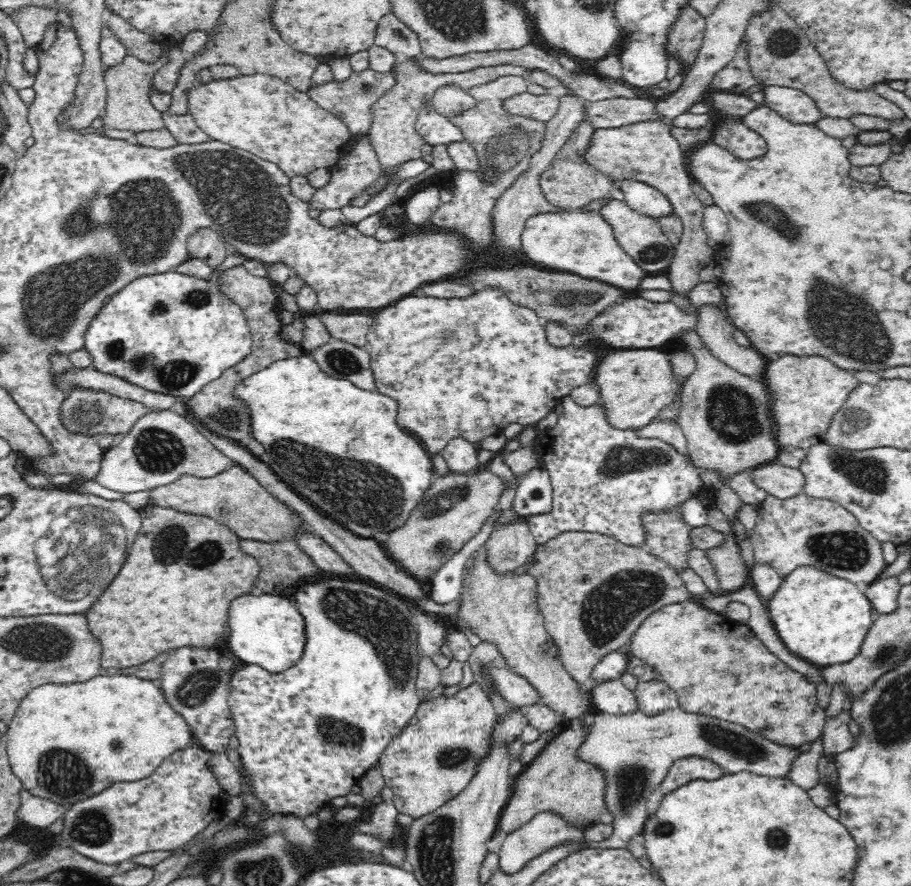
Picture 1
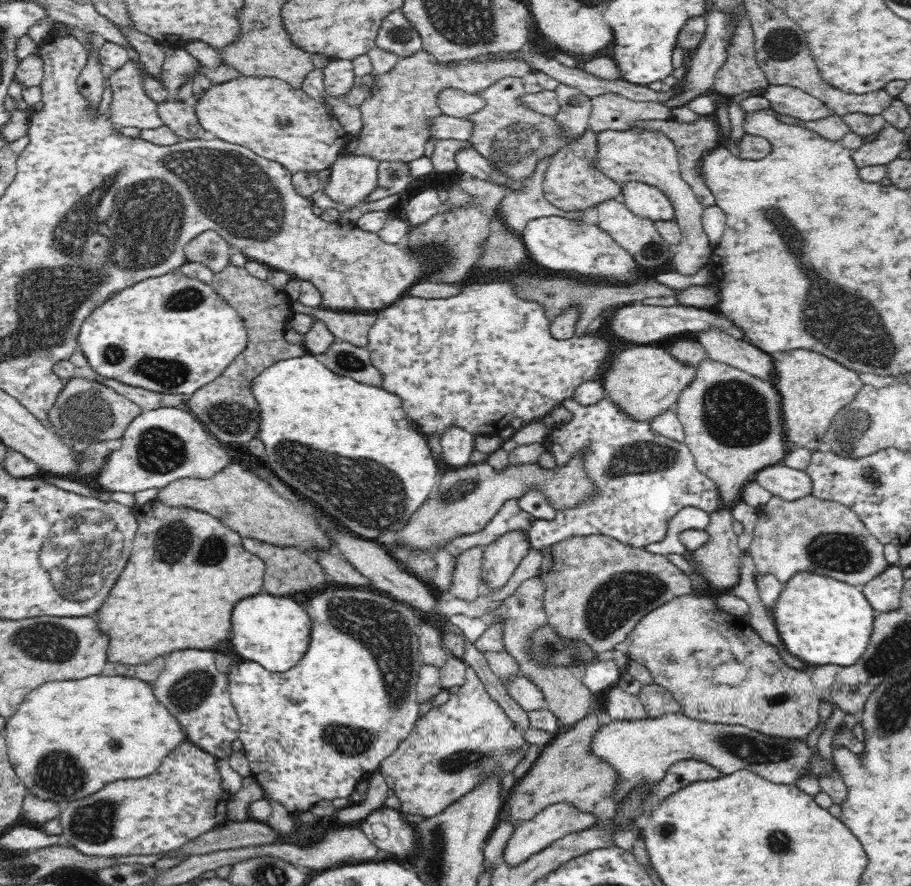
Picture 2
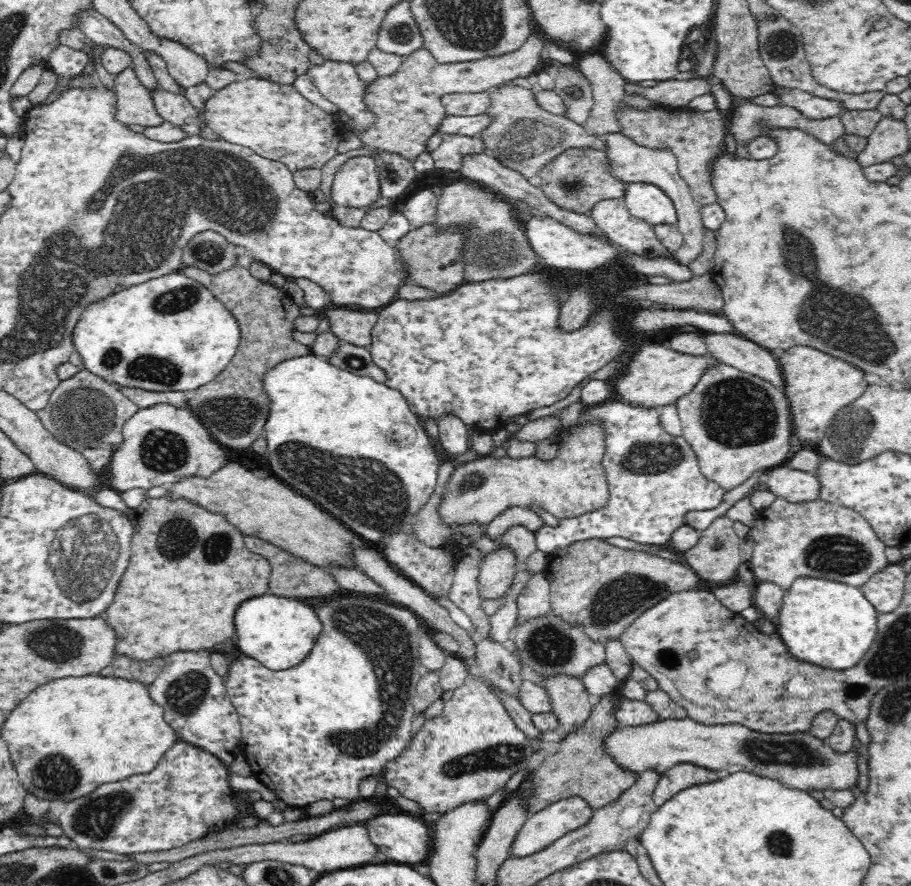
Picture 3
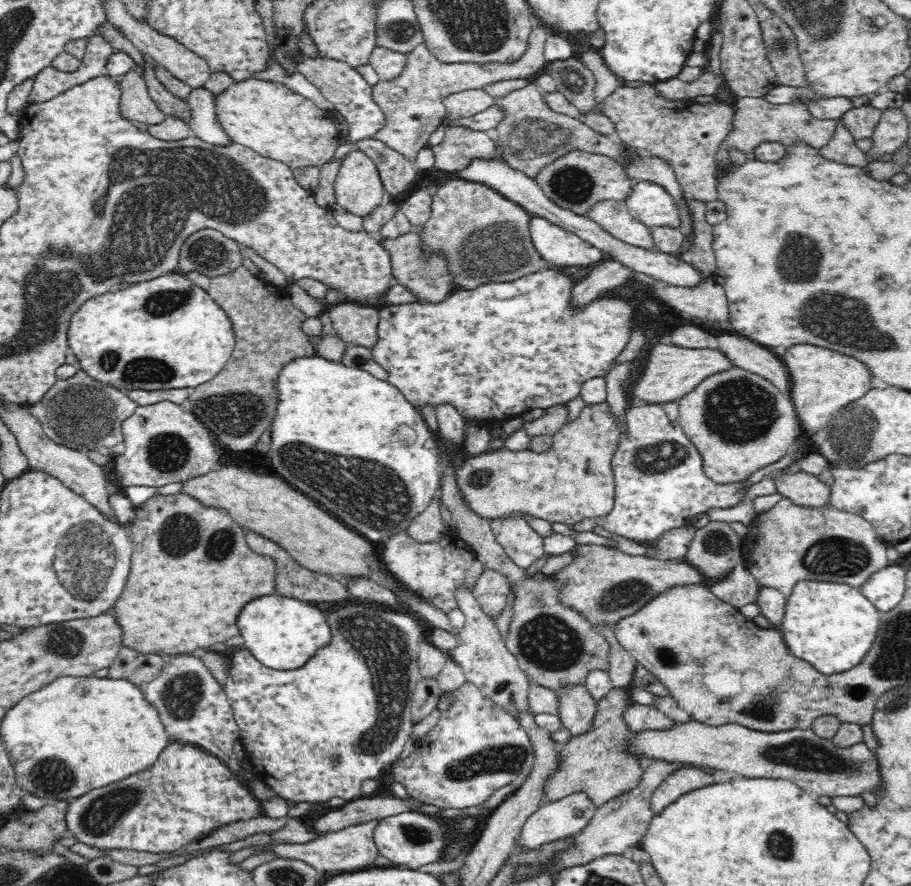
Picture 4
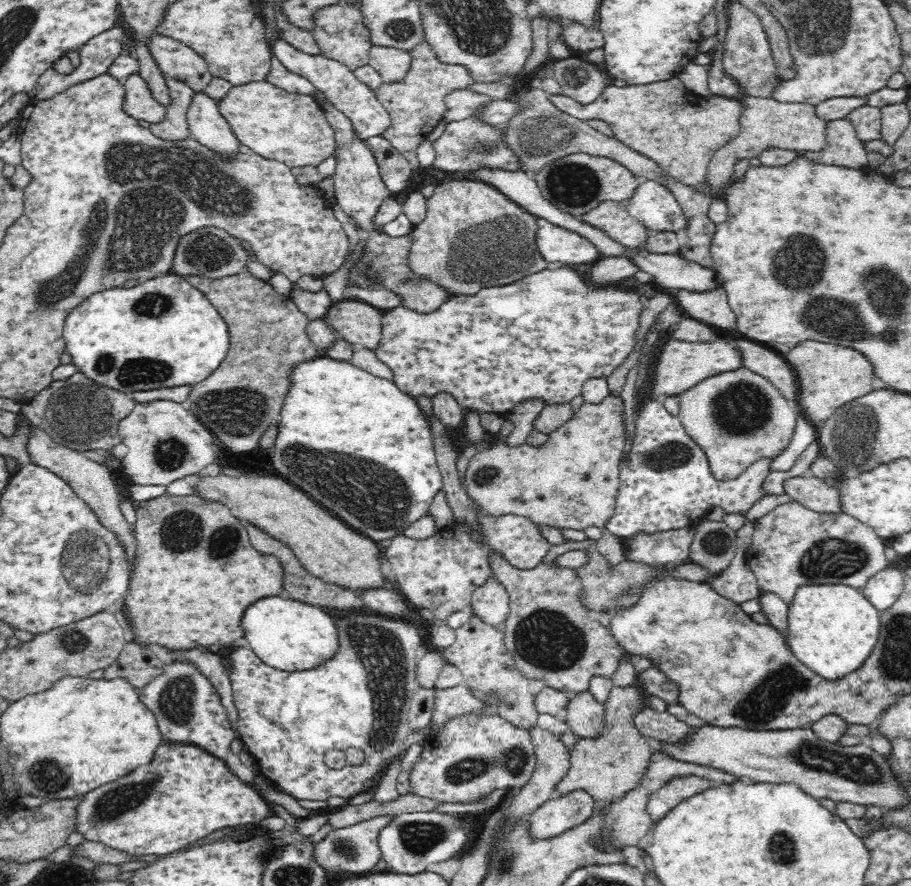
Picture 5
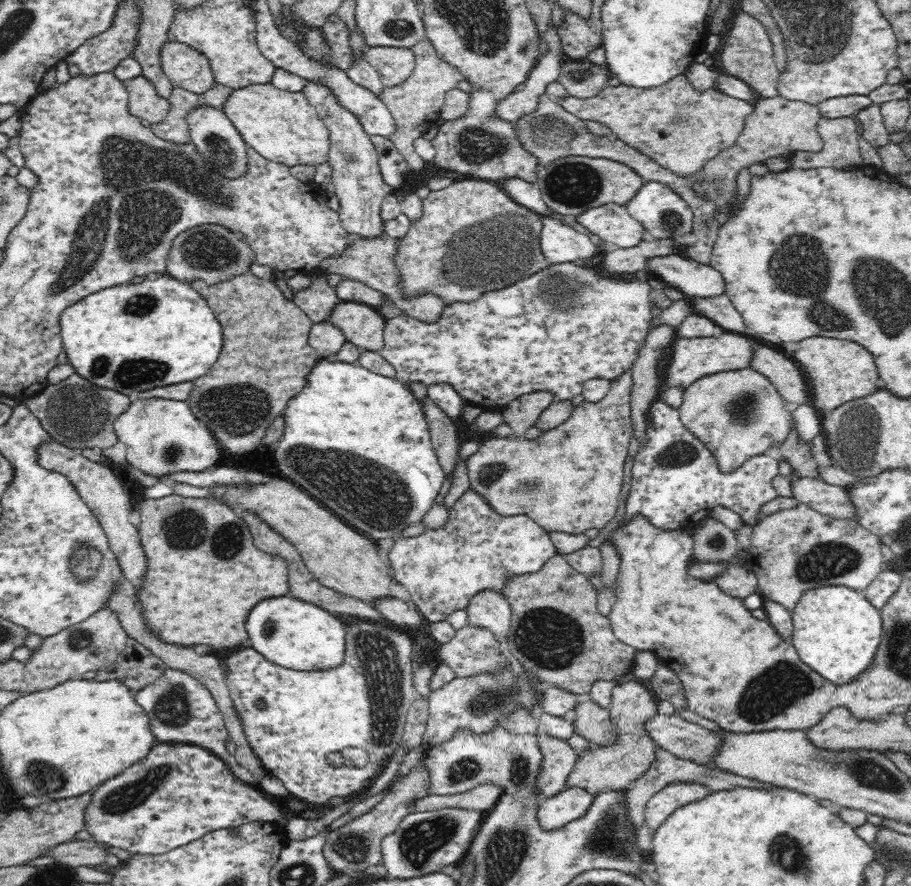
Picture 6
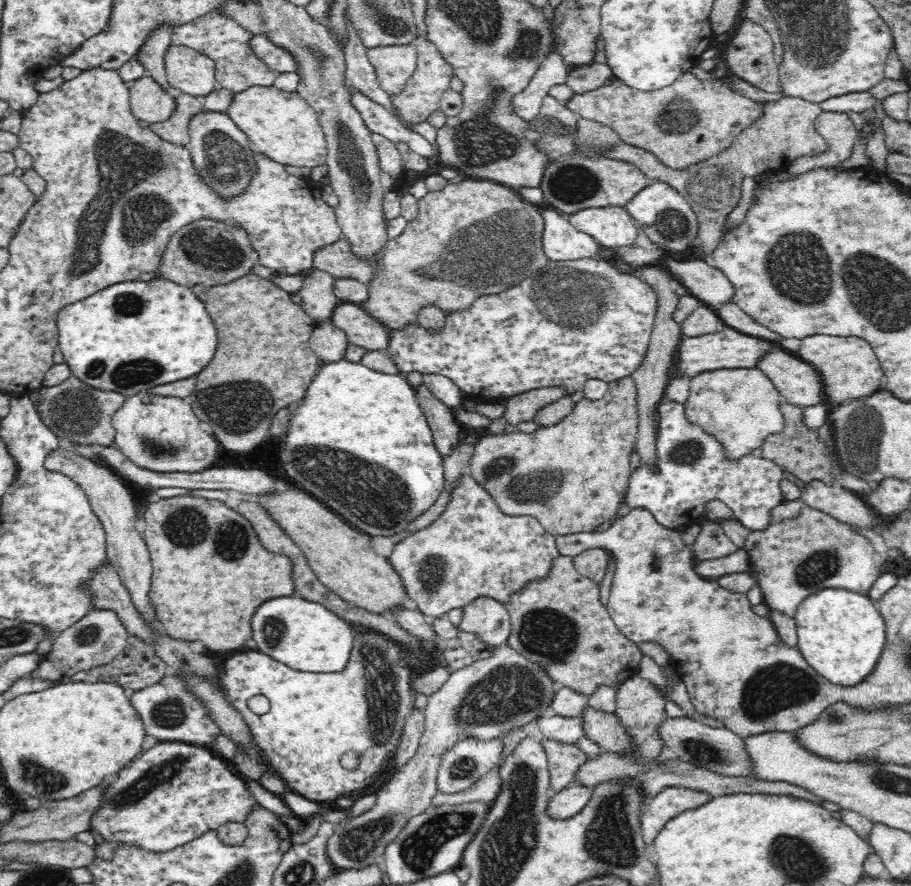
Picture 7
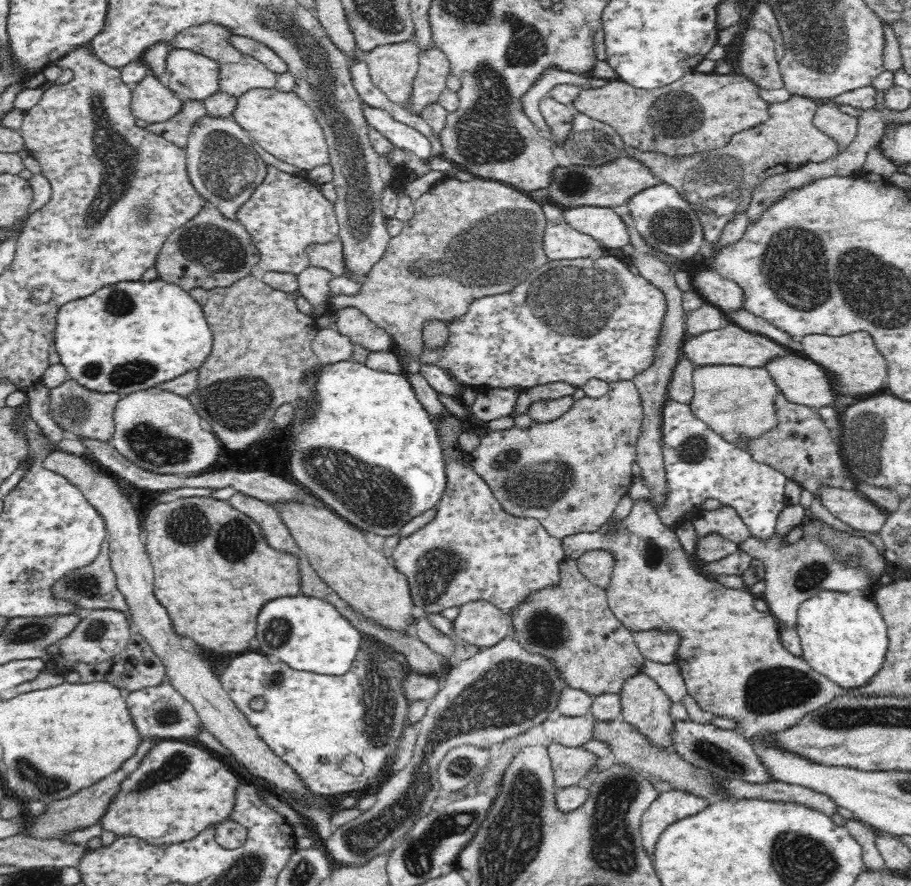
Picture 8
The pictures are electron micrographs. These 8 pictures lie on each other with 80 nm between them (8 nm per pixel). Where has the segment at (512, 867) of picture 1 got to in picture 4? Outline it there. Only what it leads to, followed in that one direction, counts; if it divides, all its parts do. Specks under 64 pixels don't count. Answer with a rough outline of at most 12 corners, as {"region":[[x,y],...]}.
{"region":[[582,792],[546,802],[524,823],[517,850],[576,834],[597,808]]}

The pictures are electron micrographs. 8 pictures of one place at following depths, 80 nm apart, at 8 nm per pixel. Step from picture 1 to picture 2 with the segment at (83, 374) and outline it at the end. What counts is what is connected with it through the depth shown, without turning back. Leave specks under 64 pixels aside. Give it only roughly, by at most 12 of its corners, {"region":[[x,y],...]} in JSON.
{"region":[[98,376],[92,381],[141,406],[188,410],[189,395],[152,392]]}

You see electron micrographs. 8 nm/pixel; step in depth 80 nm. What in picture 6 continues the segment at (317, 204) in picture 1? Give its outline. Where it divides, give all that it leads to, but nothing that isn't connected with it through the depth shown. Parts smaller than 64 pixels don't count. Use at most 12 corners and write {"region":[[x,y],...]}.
{"region":[[326,86],[303,94],[330,131],[327,161],[342,226],[382,236],[393,189],[378,153]]}

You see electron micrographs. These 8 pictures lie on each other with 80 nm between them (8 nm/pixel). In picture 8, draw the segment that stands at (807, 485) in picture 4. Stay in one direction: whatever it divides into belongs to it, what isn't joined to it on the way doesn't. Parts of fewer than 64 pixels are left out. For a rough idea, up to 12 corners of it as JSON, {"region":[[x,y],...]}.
{"region":[[822,484],[813,498],[856,530],[879,534],[887,511],[854,488]]}

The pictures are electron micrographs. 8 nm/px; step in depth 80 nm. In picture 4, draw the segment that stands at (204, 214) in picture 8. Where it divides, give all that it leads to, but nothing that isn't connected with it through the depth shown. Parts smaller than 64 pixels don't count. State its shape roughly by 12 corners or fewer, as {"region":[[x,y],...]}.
{"region":[[214,229],[190,235],[178,271],[214,277],[242,264],[243,247]]}

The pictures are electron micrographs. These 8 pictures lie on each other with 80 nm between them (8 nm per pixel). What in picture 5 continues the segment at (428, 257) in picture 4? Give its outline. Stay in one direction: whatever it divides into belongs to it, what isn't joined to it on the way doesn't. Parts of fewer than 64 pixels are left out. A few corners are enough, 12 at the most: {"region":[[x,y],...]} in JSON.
{"region":[[411,235],[363,237],[367,272],[403,306],[434,312],[449,299],[409,265]]}

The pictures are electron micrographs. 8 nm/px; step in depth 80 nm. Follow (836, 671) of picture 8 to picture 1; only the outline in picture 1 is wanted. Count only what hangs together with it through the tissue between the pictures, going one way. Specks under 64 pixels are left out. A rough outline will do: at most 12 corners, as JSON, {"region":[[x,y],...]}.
{"region":[[805,565],[767,610],[790,652],[850,662],[873,623],[853,582]]}

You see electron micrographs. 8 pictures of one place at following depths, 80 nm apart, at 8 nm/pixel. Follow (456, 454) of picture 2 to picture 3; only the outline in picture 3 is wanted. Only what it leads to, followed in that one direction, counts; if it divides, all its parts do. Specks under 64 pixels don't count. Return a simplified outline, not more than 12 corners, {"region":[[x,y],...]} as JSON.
{"region":[[454,415],[439,420],[439,440],[451,458],[470,446],[470,428]]}

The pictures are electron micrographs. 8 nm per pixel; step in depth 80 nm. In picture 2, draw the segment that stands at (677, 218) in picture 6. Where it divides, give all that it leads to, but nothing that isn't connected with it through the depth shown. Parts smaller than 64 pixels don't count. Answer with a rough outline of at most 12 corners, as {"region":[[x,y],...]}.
{"region":[[643,182],[622,184],[624,204],[652,221],[675,220],[670,200]]}

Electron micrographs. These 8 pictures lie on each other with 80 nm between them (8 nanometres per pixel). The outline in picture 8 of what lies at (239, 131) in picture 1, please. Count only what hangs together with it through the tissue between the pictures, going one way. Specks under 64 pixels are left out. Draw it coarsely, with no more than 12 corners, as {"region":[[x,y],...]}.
{"region":[[256,88],[231,117],[281,165],[329,164],[323,129],[294,92]]}

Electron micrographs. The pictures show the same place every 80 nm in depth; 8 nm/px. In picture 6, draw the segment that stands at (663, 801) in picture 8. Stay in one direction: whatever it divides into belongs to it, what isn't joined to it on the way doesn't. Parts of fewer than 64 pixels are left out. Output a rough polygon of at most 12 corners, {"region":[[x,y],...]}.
{"region":[[674,782],[646,803],[645,825],[655,831],[679,807],[702,800],[706,784]]}

